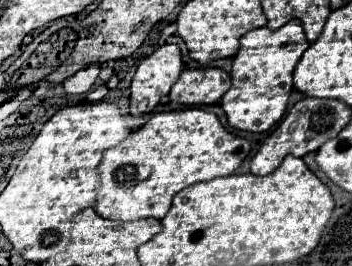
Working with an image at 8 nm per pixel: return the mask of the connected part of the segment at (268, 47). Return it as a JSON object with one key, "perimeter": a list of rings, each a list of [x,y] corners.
{"perimeter":[[[295,19],[277,31],[259,27],[245,33],[241,37],[239,53],[233,59],[231,89],[221,99],[221,109],[227,115],[227,123],[235,129],[251,133],[263,133],[279,123],[285,115],[289,93],[293,89],[293,69],[307,47],[309,43],[305,39],[303,27]]]}

